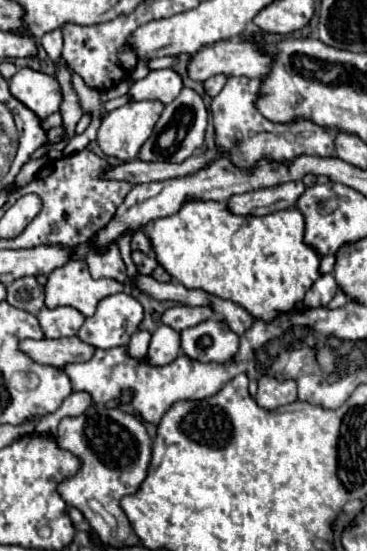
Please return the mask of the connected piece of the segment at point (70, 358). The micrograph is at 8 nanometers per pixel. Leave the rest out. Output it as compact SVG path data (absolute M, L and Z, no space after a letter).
M63 337L63 339L23 339L19 343L19 351L41 365L51 367L65 367L69 363L87 361L93 357L95 349L77 337Z

